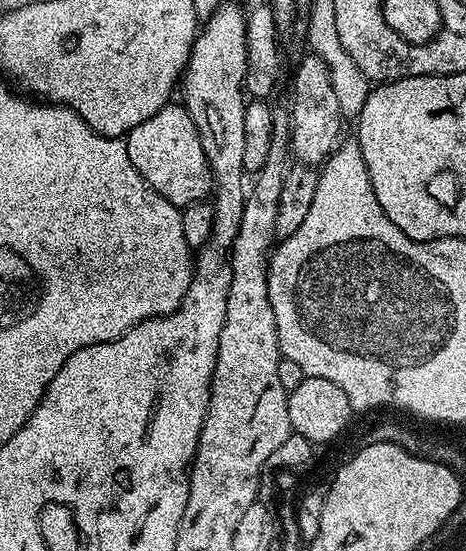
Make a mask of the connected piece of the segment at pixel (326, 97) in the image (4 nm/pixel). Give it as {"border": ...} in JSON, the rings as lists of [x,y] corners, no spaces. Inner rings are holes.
{"border":[[[306,55],[299,63],[298,70],[294,73],[294,90],[290,93],[288,112],[290,152],[293,160],[311,167],[321,166],[339,144],[344,124],[340,103],[336,100],[336,91],[332,88],[330,69],[324,63],[324,59]]]}

